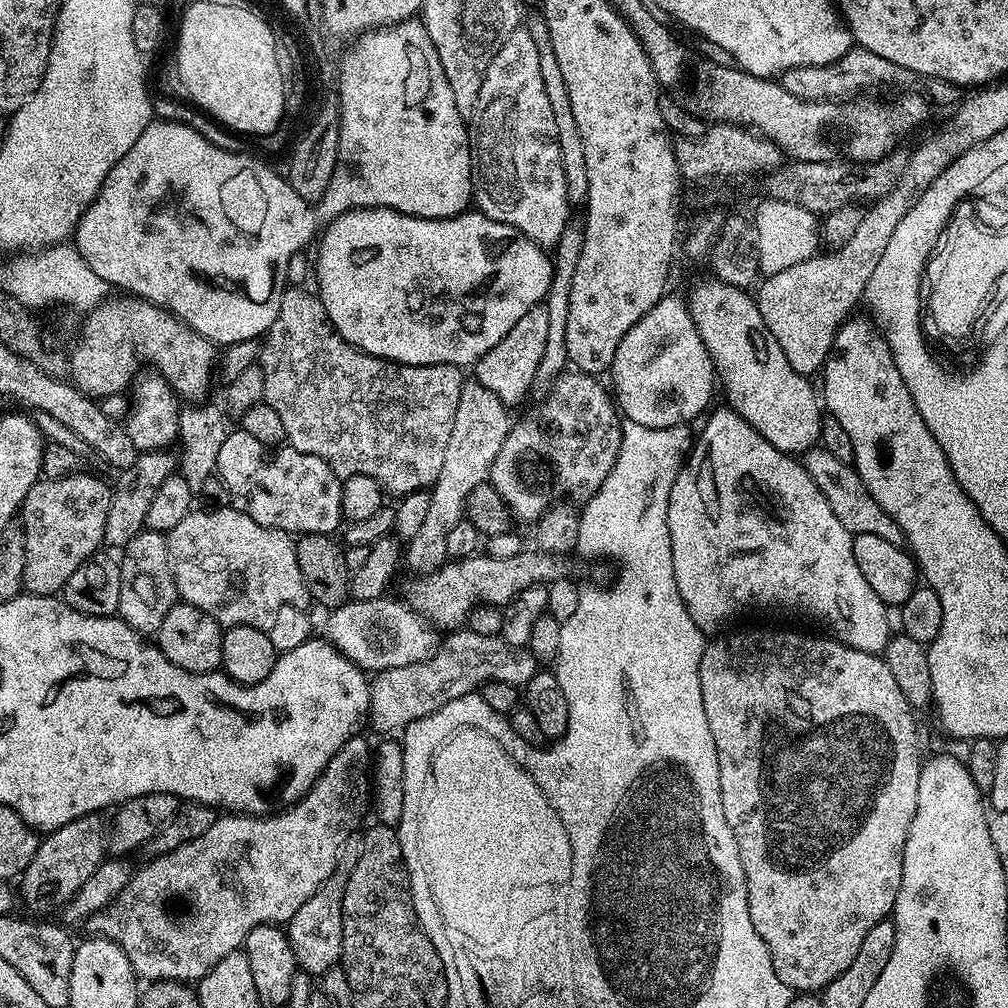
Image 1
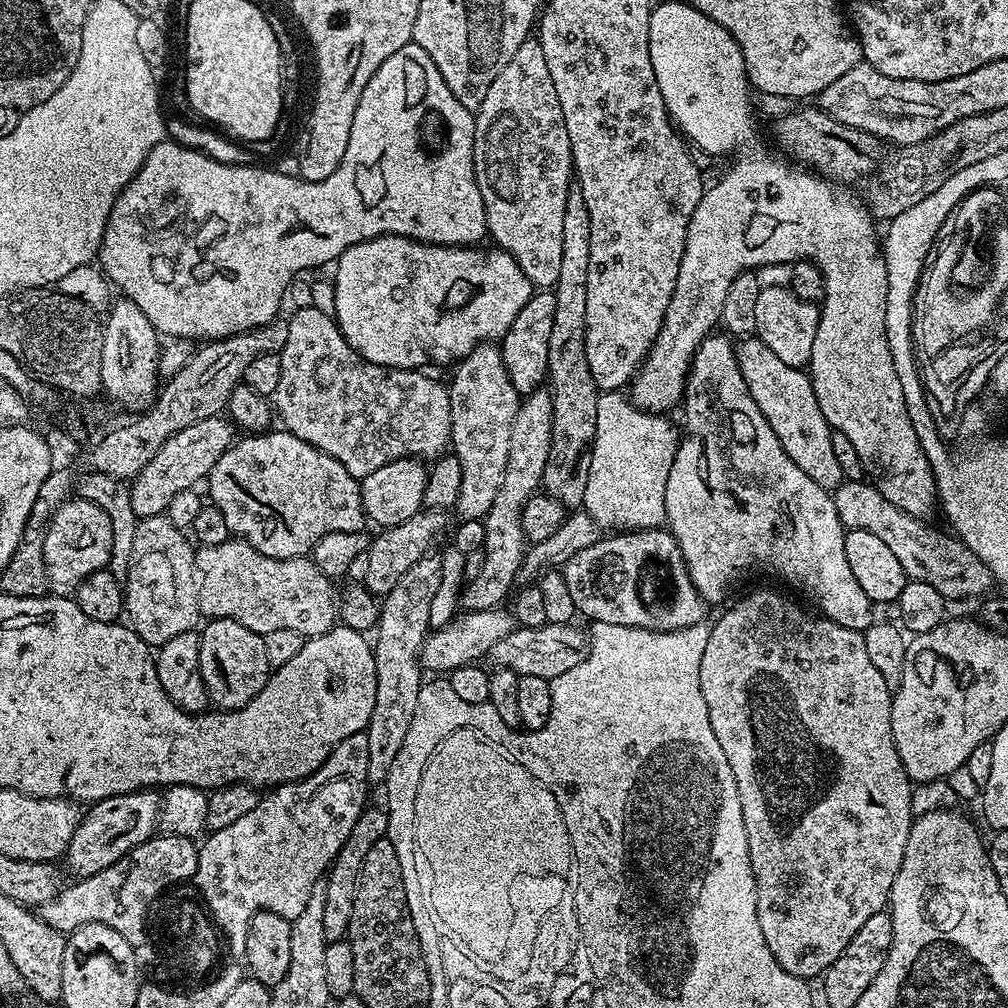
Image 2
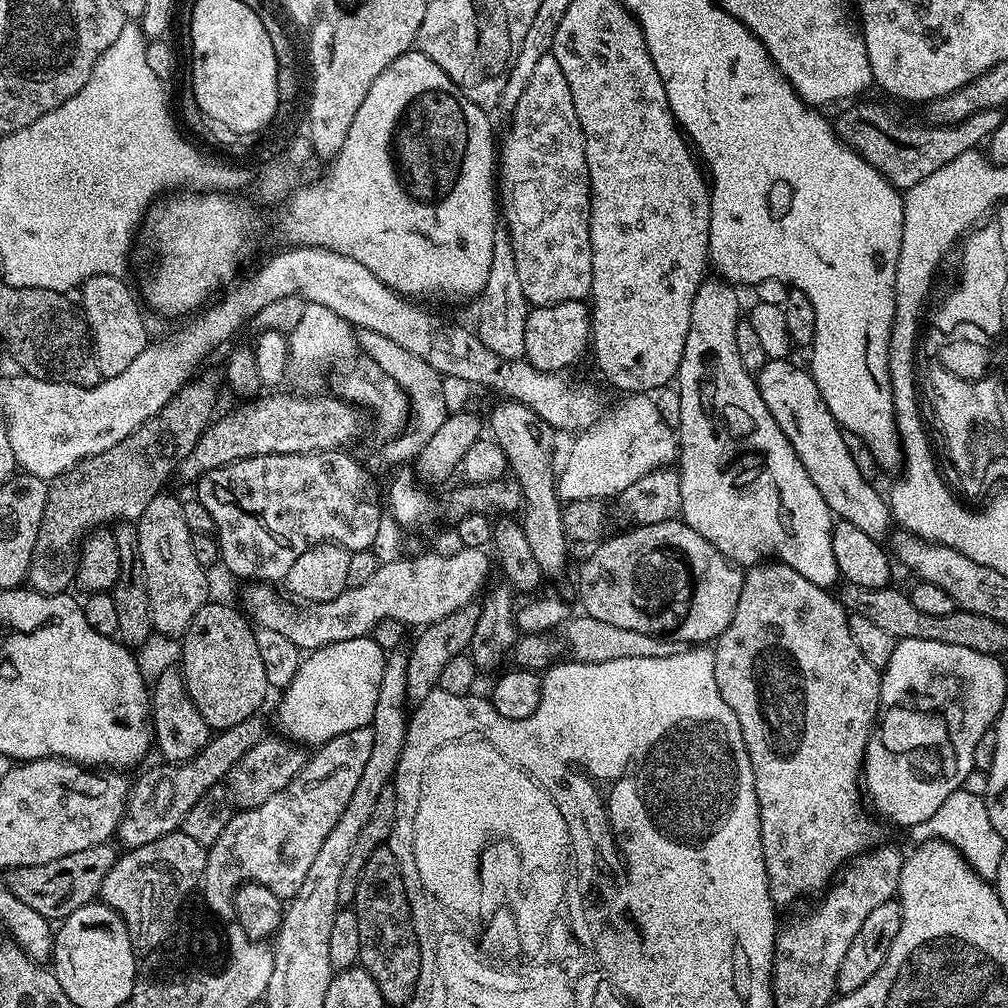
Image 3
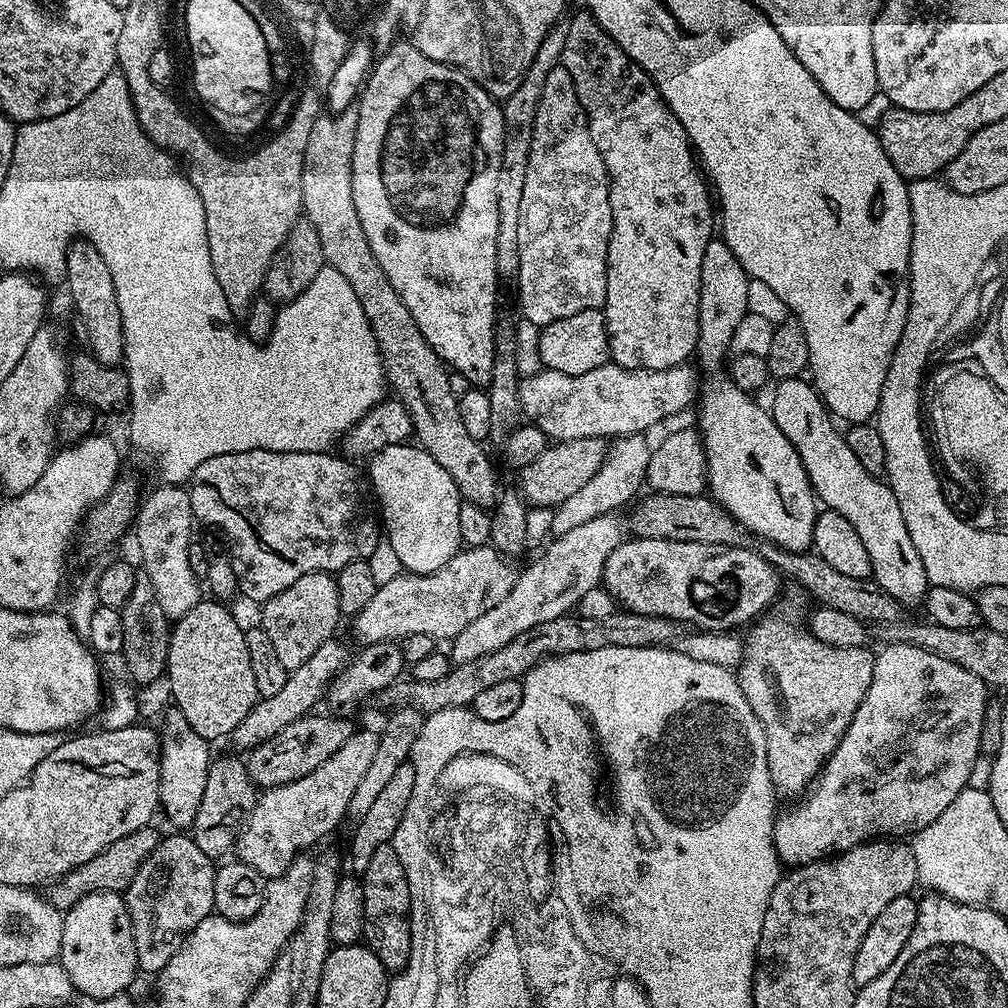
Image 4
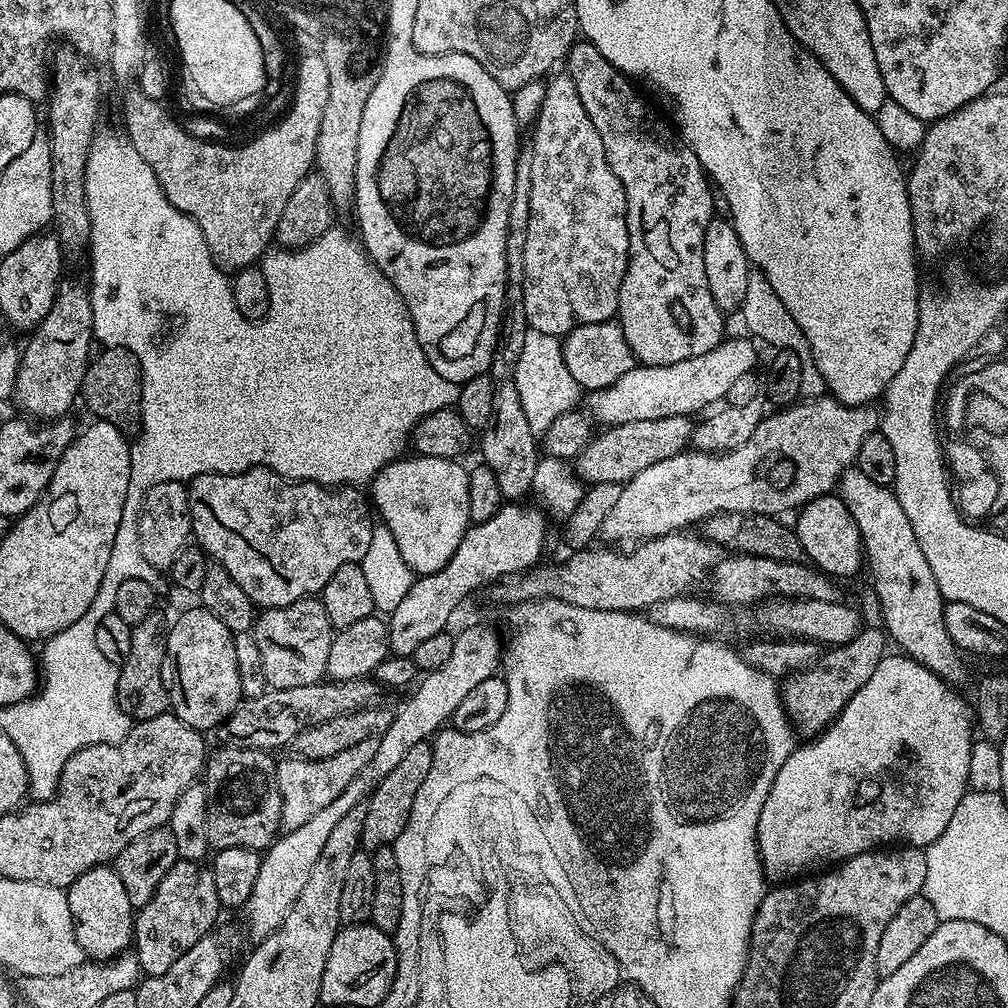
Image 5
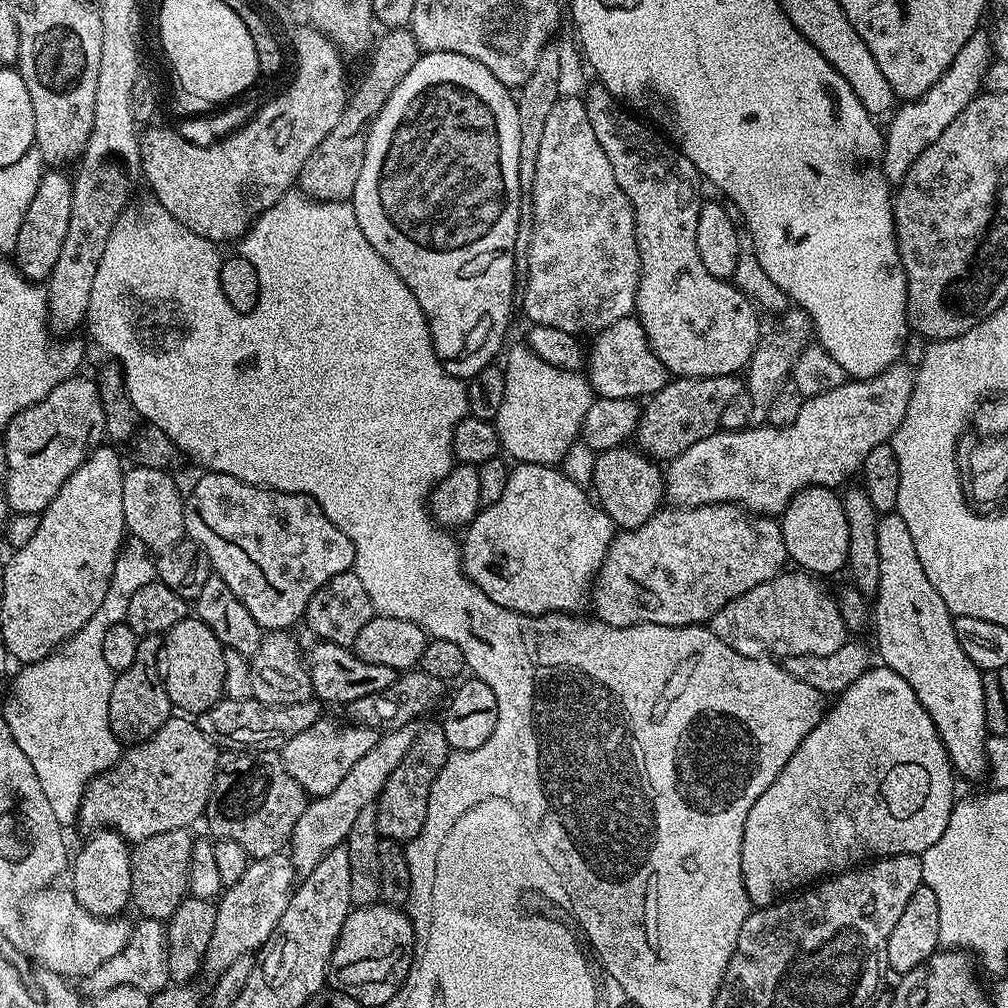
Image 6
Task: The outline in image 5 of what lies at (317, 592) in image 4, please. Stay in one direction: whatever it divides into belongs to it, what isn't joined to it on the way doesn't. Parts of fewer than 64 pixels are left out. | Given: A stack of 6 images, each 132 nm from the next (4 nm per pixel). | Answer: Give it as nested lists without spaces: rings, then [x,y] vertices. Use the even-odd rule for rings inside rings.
[[[323,599],[290,602],[290,606],[263,609],[257,615],[254,635],[262,654],[262,674],[269,689],[321,683],[325,679],[334,629]]]

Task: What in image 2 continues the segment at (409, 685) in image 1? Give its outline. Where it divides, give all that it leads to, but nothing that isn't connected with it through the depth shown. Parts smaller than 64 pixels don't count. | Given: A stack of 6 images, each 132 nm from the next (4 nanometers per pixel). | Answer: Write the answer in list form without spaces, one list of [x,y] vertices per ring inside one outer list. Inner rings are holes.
[[[543,624],[537,628],[516,626],[508,637],[502,638],[492,648],[490,660],[496,663],[497,669],[509,668],[517,676],[533,676],[546,678],[549,682],[558,678],[558,674],[566,674],[566,670],[574,670],[578,662],[588,657],[590,636],[587,631],[571,624]]]

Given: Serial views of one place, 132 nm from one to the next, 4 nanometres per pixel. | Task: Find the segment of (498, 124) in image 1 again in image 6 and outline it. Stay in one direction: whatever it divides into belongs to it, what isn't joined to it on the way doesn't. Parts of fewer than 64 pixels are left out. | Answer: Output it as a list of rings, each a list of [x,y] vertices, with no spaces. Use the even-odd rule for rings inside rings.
[[[561,95],[558,102],[550,109],[546,117],[546,126],[542,130],[542,142],[538,145],[538,162],[534,170],[534,230],[530,238],[530,262],[522,312],[532,319],[536,326],[550,326],[554,330],[562,330],[573,334],[601,332],[606,326],[618,322],[622,318],[633,315],[636,307],[636,291],[640,281],[640,255],[636,245],[636,215],[632,209],[630,198],[618,186],[618,178],[614,178],[614,170],[610,170],[610,158],[602,150],[602,142],[594,135],[594,126],[590,126],[590,118],[586,118],[586,106],[580,96]]]

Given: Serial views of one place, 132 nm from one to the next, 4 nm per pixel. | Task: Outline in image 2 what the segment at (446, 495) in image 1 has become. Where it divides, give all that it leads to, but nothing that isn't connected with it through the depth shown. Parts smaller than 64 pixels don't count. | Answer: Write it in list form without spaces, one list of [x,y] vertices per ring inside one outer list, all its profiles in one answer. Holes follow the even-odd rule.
[[[495,343],[479,344],[470,355],[455,365],[454,371],[452,384],[447,385],[452,403],[450,448],[458,462],[462,462],[462,486],[458,490],[454,512],[460,520],[483,520],[490,506],[494,506],[494,498],[498,498],[502,486],[502,474],[506,474],[506,458],[510,458],[510,430],[514,426],[522,396],[514,390],[514,382],[510,382],[510,374],[506,374],[504,359]],[[429,554],[422,557],[382,598],[379,623],[374,629],[374,651],[376,653],[376,693],[374,694],[374,710],[370,714],[367,726],[370,742],[369,781],[373,785],[383,785],[386,774],[390,774],[390,766],[398,749],[410,731],[410,722],[414,722],[414,710],[418,706],[418,690],[422,683],[422,665],[420,649],[424,647],[430,627],[430,604],[438,592],[441,579],[441,557]]]

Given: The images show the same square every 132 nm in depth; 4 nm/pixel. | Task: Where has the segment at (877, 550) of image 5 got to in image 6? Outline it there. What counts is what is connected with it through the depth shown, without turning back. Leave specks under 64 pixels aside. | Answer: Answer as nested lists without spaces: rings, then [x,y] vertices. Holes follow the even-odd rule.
[[[898,514],[881,515],[877,540],[881,581],[874,597],[874,628],[876,624],[876,648],[884,659],[883,667],[910,682],[910,690],[938,730],[953,769],[968,780],[981,778],[986,772],[982,673],[962,654],[952,625],[954,617],[942,602],[942,594],[934,590],[934,582],[926,578],[906,522]]]

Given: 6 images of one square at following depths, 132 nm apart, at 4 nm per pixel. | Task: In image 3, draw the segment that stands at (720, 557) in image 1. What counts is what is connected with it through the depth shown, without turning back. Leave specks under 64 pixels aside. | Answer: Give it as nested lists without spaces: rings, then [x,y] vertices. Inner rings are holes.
[[[706,278],[696,291],[694,306],[690,314],[690,331],[686,333],[686,350],[682,350],[682,362],[680,369],[676,372],[675,383],[680,384],[680,428],[678,424],[678,471],[680,474],[680,485],[682,486],[682,506],[680,516],[685,524],[690,525],[706,542],[710,542],[721,552],[727,560],[731,560],[737,566],[751,566],[761,563],[765,558],[775,558],[779,563],[790,566],[802,574],[802,578],[814,582],[814,586],[822,586],[826,589],[833,587],[835,580],[841,579],[838,570],[838,562],[834,562],[834,546],[832,545],[832,525],[834,517],[832,511],[826,506],[826,498],[818,494],[818,486],[810,482],[810,474],[806,474],[806,466],[798,462],[798,454],[794,454],[794,446],[782,434],[782,426],[774,422],[774,414],[766,410],[766,402],[762,402],[762,394],[756,385],[753,373],[742,366],[742,358],[738,355],[738,346],[734,339],[734,330],[738,330],[742,319],[740,313],[740,296],[735,287],[723,278]]]

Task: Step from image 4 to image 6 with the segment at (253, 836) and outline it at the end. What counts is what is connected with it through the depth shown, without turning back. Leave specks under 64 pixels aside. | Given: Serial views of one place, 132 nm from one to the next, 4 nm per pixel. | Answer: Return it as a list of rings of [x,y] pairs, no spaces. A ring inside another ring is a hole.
[[[322,718],[310,726],[310,730],[302,730],[302,734],[294,734],[290,742],[279,749],[278,755],[284,762],[284,768],[302,786],[309,797],[315,798],[330,794],[342,783],[342,778],[350,774],[350,769],[378,742],[381,733],[375,728],[367,728],[361,724],[343,722],[335,724],[328,718]]]

